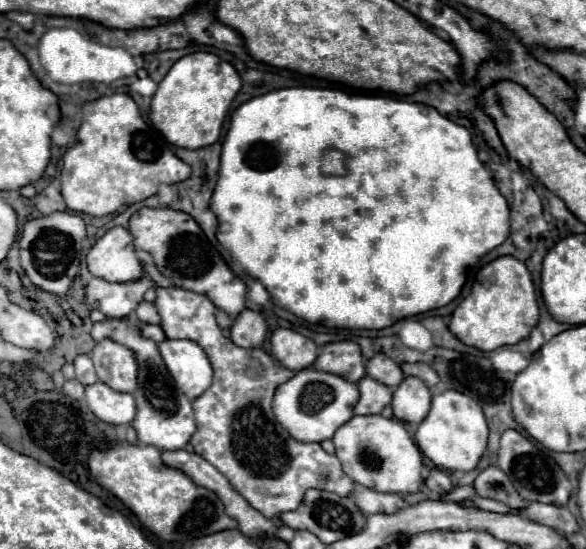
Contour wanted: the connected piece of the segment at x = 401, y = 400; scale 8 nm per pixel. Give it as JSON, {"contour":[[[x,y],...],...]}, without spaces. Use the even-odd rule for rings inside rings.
{"contour":[[[407,376],[395,388],[391,406],[395,418],[411,424],[421,424],[431,408],[431,392],[419,378]]]}

